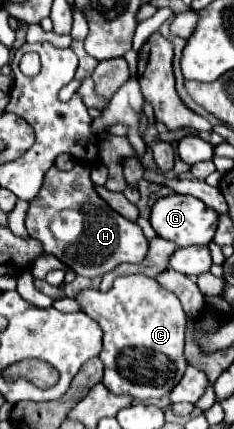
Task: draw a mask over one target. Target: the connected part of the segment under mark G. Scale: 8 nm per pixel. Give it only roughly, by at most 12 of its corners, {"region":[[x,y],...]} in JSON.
{"region":[[183,194],[159,198],[153,230],[177,246],[209,244],[217,212]]}

